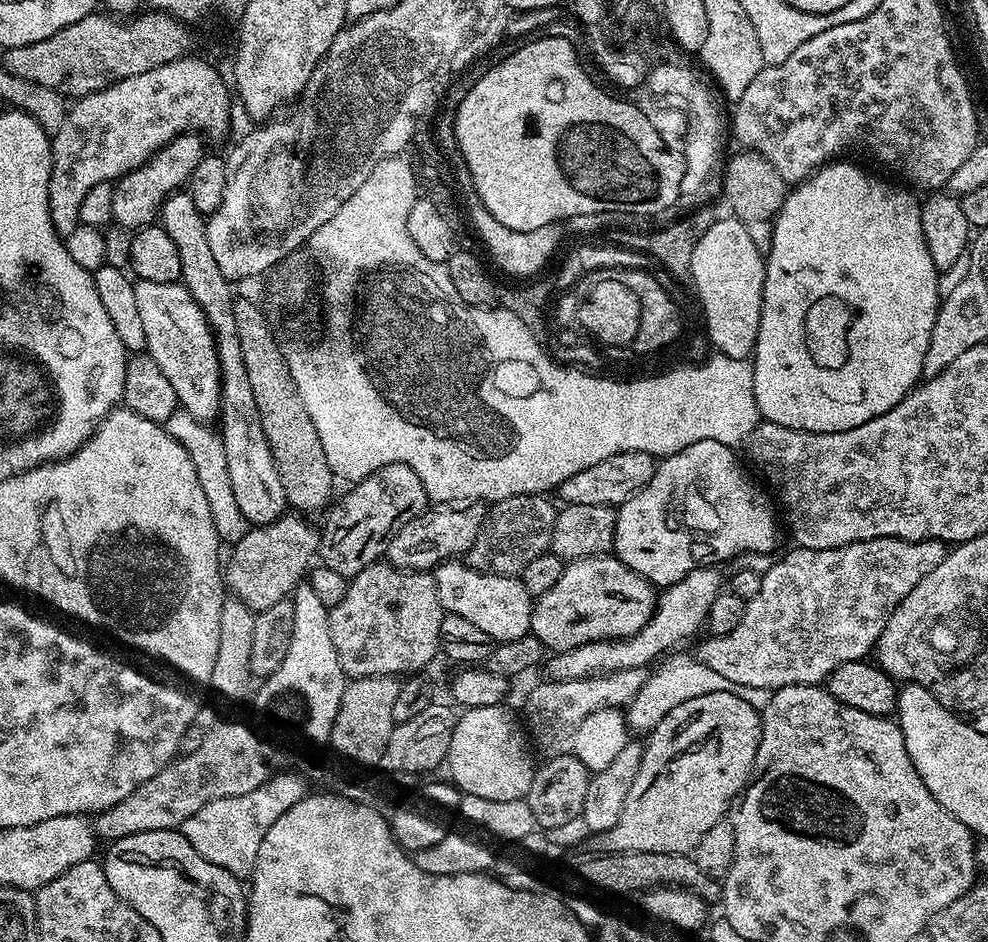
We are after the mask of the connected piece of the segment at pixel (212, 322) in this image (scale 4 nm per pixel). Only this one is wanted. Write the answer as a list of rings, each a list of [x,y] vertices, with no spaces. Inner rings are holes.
[[[188,191],[174,192],[164,199],[158,223],[166,230],[166,234],[170,234],[174,247],[178,249],[178,259],[182,261],[180,280],[190,290],[194,302],[202,306],[208,324],[216,335],[216,353],[220,363],[218,431],[226,450],[226,466],[238,510],[242,510],[249,525],[269,524],[285,515],[288,499],[286,490],[282,490],[282,478],[278,478],[278,466],[274,466],[274,454],[270,454],[270,442],[266,442],[266,434],[262,434],[258,406],[250,390],[250,378],[246,375],[246,362],[242,362],[242,346],[238,342],[238,330],[234,327],[233,285],[222,274],[210,250],[210,238],[206,238],[208,226],[205,213],[194,206],[194,198],[190,198]]]

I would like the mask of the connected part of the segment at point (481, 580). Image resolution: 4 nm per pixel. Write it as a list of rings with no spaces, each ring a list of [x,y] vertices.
[[[453,558],[434,569],[438,602],[447,614],[458,614],[473,626],[490,634],[493,642],[517,640],[532,631],[534,598],[524,583],[515,576],[499,576],[471,568],[463,559]]]

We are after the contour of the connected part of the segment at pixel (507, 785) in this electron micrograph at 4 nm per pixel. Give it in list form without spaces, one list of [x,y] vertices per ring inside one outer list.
[[[482,706],[459,713],[450,738],[446,769],[452,775],[451,783],[464,796],[490,798],[490,802],[514,802],[525,799],[530,782],[534,782],[537,765],[532,764],[532,758],[529,737],[508,706]]]

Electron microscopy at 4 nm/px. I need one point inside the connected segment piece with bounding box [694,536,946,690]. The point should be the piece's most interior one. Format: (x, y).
(815, 609)

